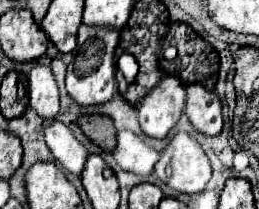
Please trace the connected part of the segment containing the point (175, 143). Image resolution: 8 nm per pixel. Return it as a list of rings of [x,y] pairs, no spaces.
[[[176,133],[154,167],[154,173],[172,189],[200,193],[210,181],[210,161],[200,143],[188,133]]]

